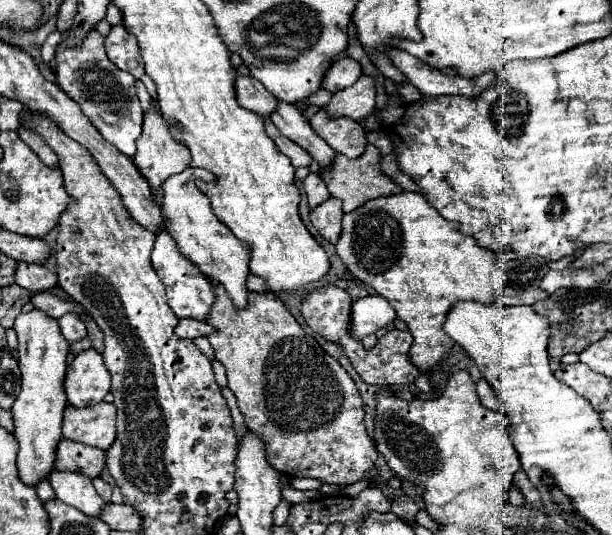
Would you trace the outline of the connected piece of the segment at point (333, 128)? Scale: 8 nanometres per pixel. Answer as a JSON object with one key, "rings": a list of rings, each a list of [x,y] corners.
{"rings":[[[319,108],[317,114],[309,120],[311,128],[339,154],[357,158],[365,150],[365,132],[359,122],[345,116],[329,116],[325,108]]]}

